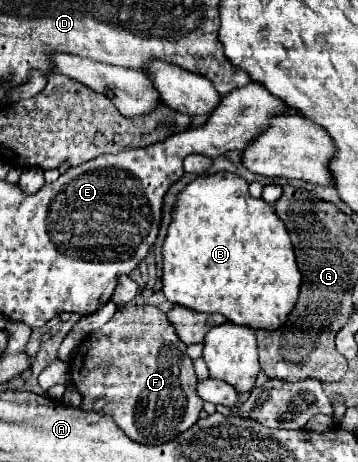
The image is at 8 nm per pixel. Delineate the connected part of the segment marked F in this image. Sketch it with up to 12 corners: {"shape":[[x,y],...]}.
{"shape":[[124,305],[70,361],[82,409],[142,445],[198,421],[186,345]]}

